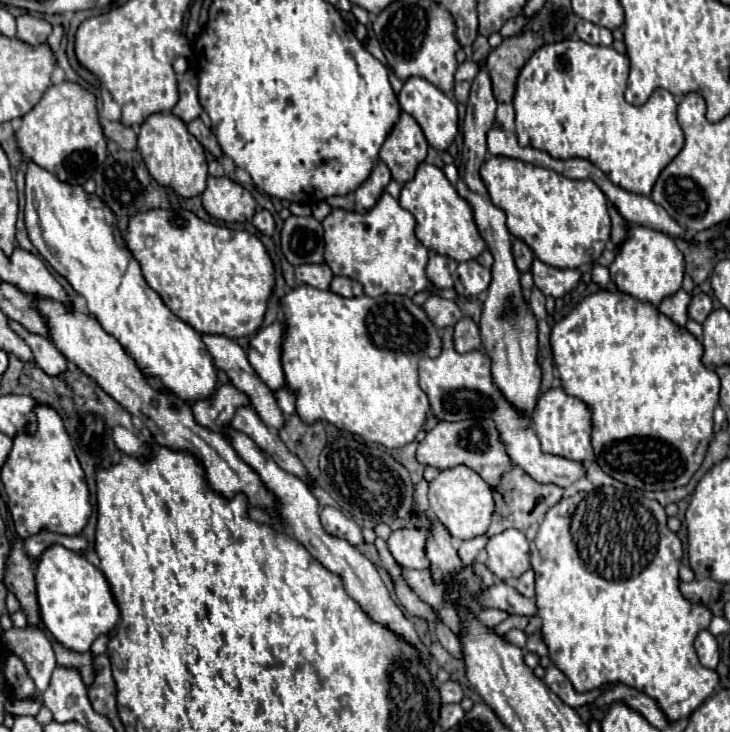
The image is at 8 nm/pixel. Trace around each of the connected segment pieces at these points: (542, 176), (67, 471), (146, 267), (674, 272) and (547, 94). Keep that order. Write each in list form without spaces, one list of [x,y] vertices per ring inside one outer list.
[[[491,156],[481,166],[481,178],[491,202],[507,214],[509,232],[523,240],[533,254],[555,268],[579,268],[593,264],[611,234],[607,198],[591,180],[569,180],[555,170],[525,164],[507,156]]]
[[[37,404],[35,412],[37,432],[33,436],[19,434],[13,438],[13,450],[1,470],[15,530],[23,540],[39,534],[41,530],[77,536],[91,516],[91,502],[83,468],[79,466],[61,416],[43,404]]]
[[[147,210],[129,220],[125,232],[125,246],[139,262],[145,282],[163,298],[169,310],[199,334],[217,334],[227,338],[241,338],[257,332],[267,310],[267,300],[275,284],[273,262],[265,252],[261,240],[243,230],[229,230],[211,222],[199,220],[193,212]]]
[[[633,226],[609,270],[611,280],[617,284],[621,292],[631,294],[643,302],[651,302],[653,306],[659,306],[665,298],[673,296],[681,288],[685,274],[685,260],[671,236],[645,226]]]
[[[569,38],[553,44],[545,44],[527,60],[515,86],[515,124],[521,146],[533,146],[551,154],[551,158],[569,160],[583,158],[595,164],[615,186],[649,196],[661,170],[681,152],[683,130],[677,124],[677,102],[671,92],[657,88],[649,102],[643,106],[631,106],[625,102],[625,84],[629,74],[629,58],[619,54],[611,46],[591,46],[581,40]]]

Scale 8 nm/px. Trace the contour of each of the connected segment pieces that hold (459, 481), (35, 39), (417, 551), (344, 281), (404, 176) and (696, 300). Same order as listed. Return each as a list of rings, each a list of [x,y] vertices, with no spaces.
[[[467,466],[441,470],[439,476],[429,482],[429,504],[437,520],[449,530],[453,538],[459,538],[459,540],[471,540],[485,534],[495,508],[491,486],[487,486],[483,478]]]
[[[25,14],[21,18],[17,18],[17,38],[29,46],[41,46],[47,42],[51,34],[51,24],[35,18],[31,14]]]
[[[395,530],[389,536],[389,552],[393,558],[405,566],[415,570],[425,570],[431,566],[427,562],[425,546],[427,546],[427,530]]]
[[[335,276],[329,290],[339,294],[339,296],[343,296],[343,298],[353,298],[353,296],[361,296],[363,294],[361,286],[355,280],[345,278],[345,276]]]
[[[401,112],[397,124],[379,150],[379,158],[389,166],[393,180],[405,184],[415,176],[417,166],[425,160],[427,148],[429,144],[415,118]]]
[[[701,292],[701,294],[697,294],[697,296],[691,298],[691,304],[689,304],[689,318],[695,320],[695,322],[699,322],[699,324],[703,324],[705,318],[709,316],[711,308],[713,308],[711,298]]]

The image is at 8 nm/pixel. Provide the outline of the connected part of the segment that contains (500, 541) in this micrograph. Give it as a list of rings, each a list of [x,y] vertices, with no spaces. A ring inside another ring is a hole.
[[[505,530],[489,538],[485,546],[489,558],[487,568],[503,582],[517,580],[525,570],[531,568],[529,564],[529,542],[523,532],[519,530]]]

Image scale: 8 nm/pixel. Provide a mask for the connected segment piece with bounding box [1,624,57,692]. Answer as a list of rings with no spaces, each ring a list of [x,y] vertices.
[[[31,624],[25,628],[11,628],[3,632],[1,640],[7,650],[25,662],[37,692],[43,692],[49,686],[53,668],[57,666],[53,642],[45,630]]]

